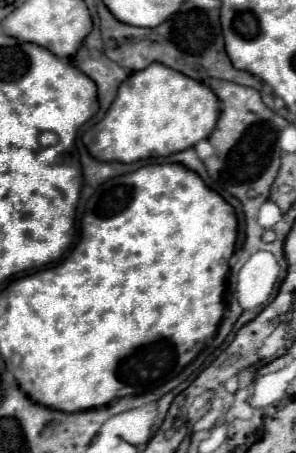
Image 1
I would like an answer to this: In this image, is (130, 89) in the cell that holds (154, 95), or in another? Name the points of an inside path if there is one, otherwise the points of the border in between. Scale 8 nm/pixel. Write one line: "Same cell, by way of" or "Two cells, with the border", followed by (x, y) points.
Same cell, by way of (142, 93)

